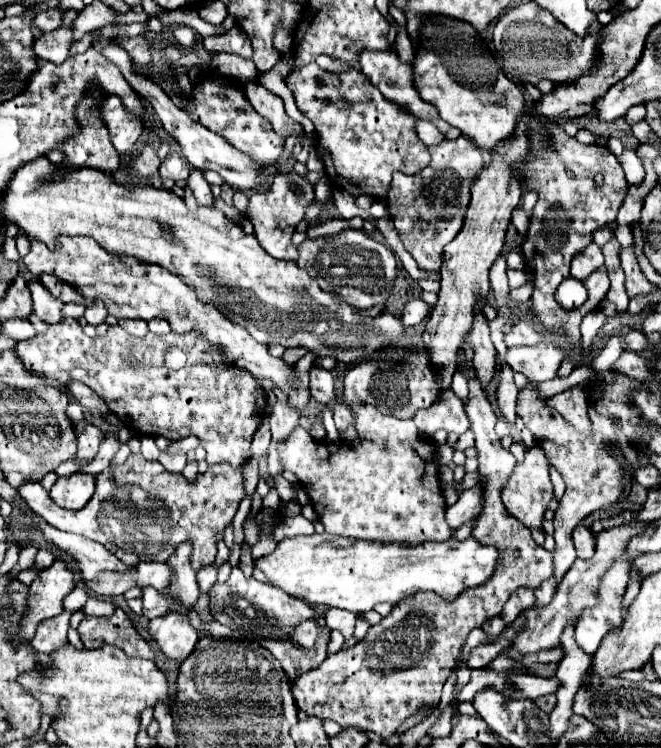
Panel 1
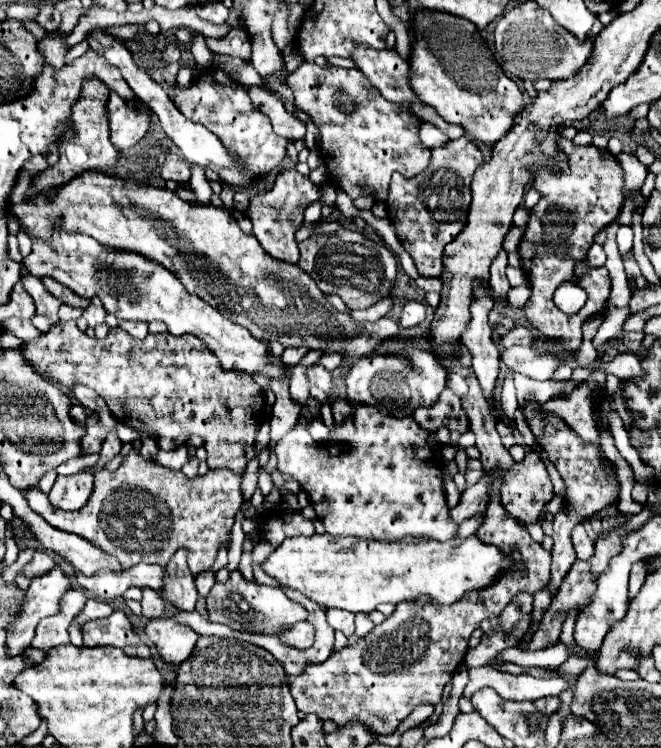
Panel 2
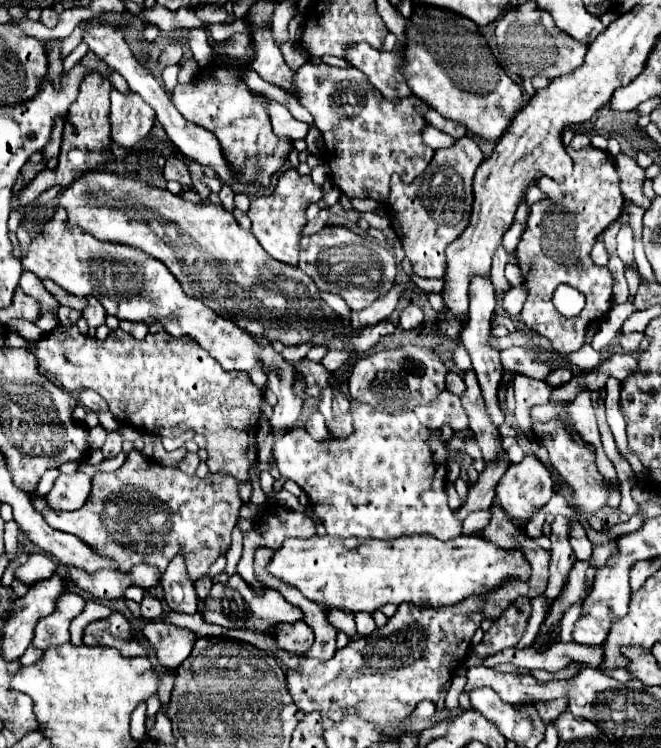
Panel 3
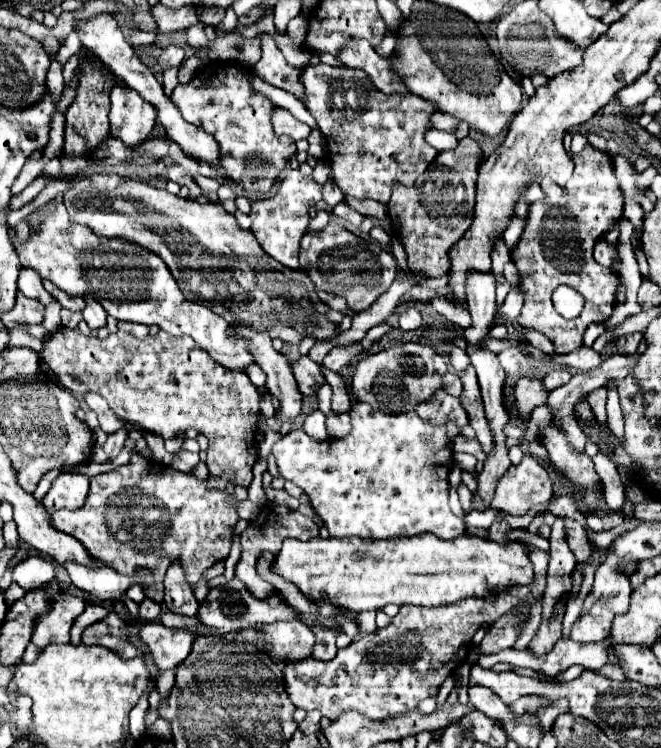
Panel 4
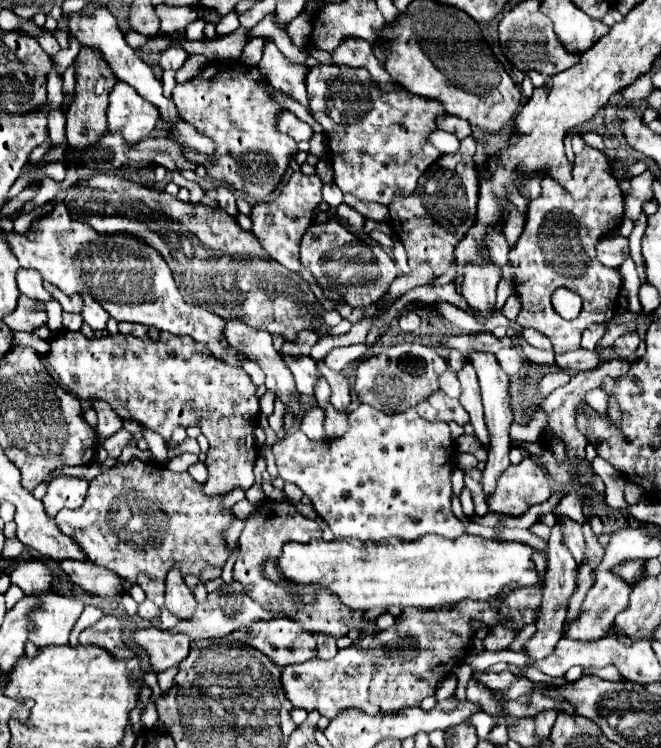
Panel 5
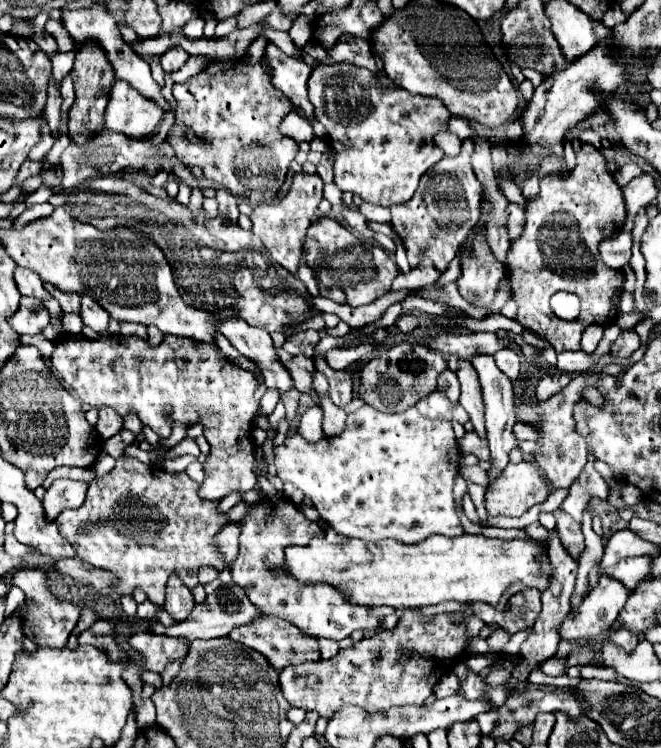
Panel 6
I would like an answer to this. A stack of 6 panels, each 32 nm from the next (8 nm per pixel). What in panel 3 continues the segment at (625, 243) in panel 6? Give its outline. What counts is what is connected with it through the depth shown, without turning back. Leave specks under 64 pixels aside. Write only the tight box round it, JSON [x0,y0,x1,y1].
[590,242,608,266]

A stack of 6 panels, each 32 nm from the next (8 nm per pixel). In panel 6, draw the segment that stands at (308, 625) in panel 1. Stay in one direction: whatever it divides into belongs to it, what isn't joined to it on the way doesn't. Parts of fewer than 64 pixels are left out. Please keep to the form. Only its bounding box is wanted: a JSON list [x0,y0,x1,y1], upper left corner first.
[230,616,320,670]

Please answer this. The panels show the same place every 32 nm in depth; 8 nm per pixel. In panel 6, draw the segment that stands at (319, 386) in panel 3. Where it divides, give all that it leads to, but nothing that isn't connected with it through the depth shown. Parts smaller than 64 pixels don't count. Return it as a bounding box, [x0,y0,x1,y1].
[276,348,316,392]

